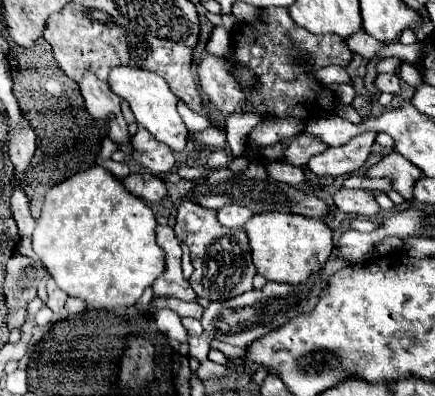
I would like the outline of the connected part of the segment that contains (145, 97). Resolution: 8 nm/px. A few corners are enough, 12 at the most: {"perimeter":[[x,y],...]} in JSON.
{"perimeter":[[117,66],[109,88],[171,150],[189,134],[159,74]]}

